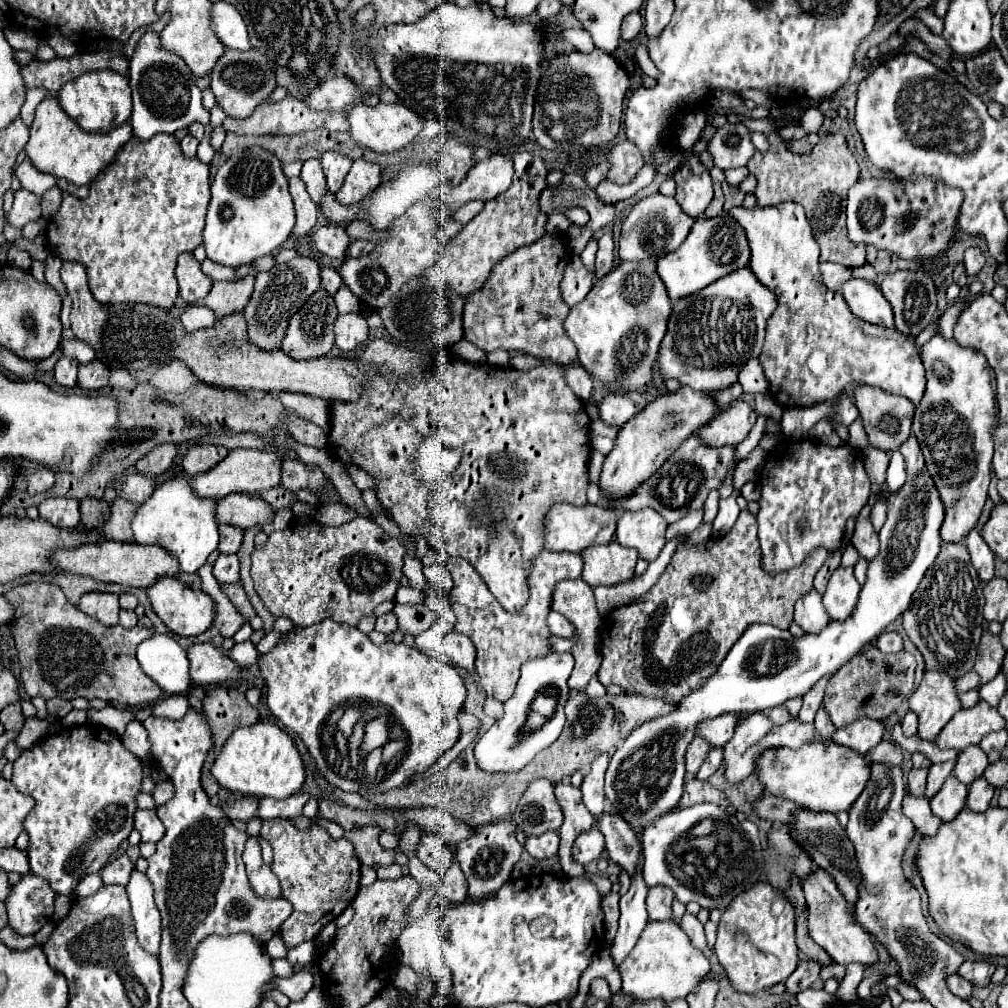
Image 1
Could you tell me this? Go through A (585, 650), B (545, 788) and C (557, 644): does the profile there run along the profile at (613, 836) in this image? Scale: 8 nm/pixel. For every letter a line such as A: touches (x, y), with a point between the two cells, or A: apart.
A: apart
B: apart
C: apart

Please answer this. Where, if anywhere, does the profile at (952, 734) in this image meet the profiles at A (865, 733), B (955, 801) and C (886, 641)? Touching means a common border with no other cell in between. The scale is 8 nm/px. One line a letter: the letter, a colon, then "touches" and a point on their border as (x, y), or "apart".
A: apart
B: apart
C: apart

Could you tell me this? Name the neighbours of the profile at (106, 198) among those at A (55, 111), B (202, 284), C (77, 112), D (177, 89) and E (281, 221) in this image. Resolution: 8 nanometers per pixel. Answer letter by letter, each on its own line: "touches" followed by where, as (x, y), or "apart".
A: touches (113, 161)
B: touches (174, 270)
C: apart
D: touches (152, 136)
E: touches (206, 212)

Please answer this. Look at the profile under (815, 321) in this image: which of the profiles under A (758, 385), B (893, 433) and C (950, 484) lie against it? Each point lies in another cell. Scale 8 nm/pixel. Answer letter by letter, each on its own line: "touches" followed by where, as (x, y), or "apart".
A: touches (764, 373)
B: touches (888, 392)
C: touches (925, 379)

